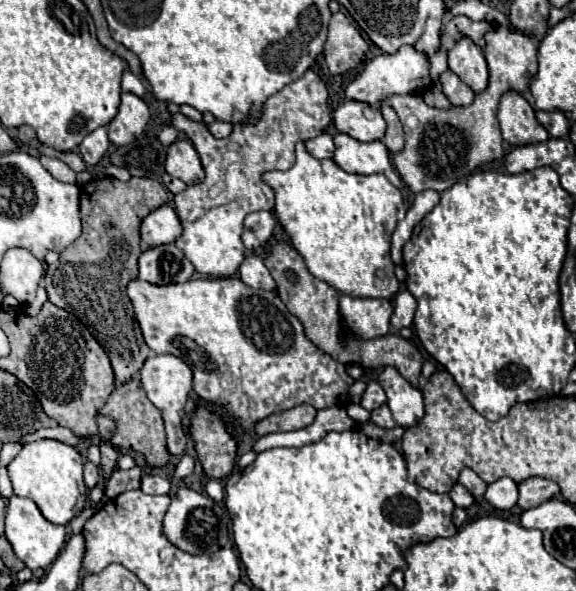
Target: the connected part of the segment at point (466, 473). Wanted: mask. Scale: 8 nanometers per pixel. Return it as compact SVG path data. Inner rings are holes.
M466 468L466 470L460 472L458 482L464 484L464 486L474 494L476 500L480 500L480 498L484 496L484 492L486 492L486 482L484 482L474 470L470 470L470 468Z

